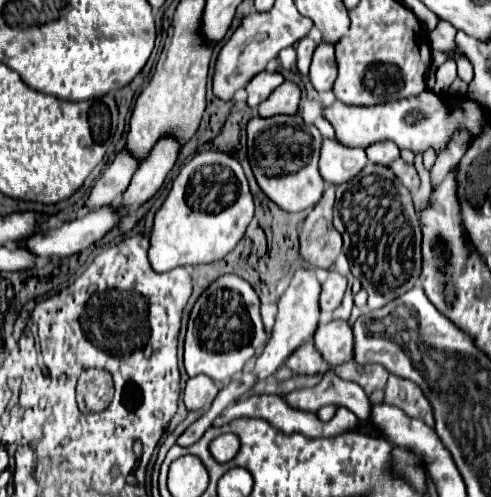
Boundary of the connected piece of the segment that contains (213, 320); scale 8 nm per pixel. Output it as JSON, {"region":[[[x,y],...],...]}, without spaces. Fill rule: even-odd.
{"region":[[[225,274],[211,282],[189,314],[183,364],[191,378],[205,374],[215,382],[227,382],[243,370],[245,362],[255,356],[257,348],[265,342],[267,336],[259,316],[259,298],[255,290],[247,280],[235,274]]]}

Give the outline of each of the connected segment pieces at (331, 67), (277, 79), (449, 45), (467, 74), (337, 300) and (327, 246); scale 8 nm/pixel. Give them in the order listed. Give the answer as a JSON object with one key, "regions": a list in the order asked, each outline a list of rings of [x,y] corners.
{"regions":[[[[319,42],[313,52],[311,72],[309,72],[311,84],[317,92],[329,92],[335,78],[337,78],[337,64],[335,64],[335,48],[333,44]]],[[[259,72],[247,84],[247,94],[249,94],[247,104],[249,104],[249,108],[257,108],[281,84],[283,84],[283,76],[281,74],[277,74],[277,72]]],[[[439,20],[437,28],[429,34],[429,46],[431,46],[431,50],[441,50],[441,52],[455,50],[453,26],[447,24],[447,20]]],[[[459,56],[459,60],[457,60],[457,68],[459,68],[459,78],[461,78],[465,84],[469,84],[473,79],[473,68],[471,68],[469,60],[465,60],[463,56]]],[[[331,272],[329,278],[325,280],[321,296],[319,296],[319,308],[321,308],[321,312],[333,312],[341,304],[345,288],[347,288],[345,276],[341,276],[337,272]]],[[[329,186],[299,232],[301,256],[319,268],[329,268],[343,248],[341,236],[333,226],[333,202],[335,188]]]]}

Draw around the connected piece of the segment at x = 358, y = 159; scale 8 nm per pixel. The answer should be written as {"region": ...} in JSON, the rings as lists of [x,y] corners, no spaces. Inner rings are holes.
{"region":[[[323,140],[319,172],[329,184],[343,184],[357,176],[367,164],[367,156],[363,148],[347,148],[337,140]]]}

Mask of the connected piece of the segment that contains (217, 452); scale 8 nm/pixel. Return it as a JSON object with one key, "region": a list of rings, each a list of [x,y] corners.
{"region":[[[221,434],[211,442],[209,452],[217,462],[229,462],[239,452],[239,438],[235,434]]]}

